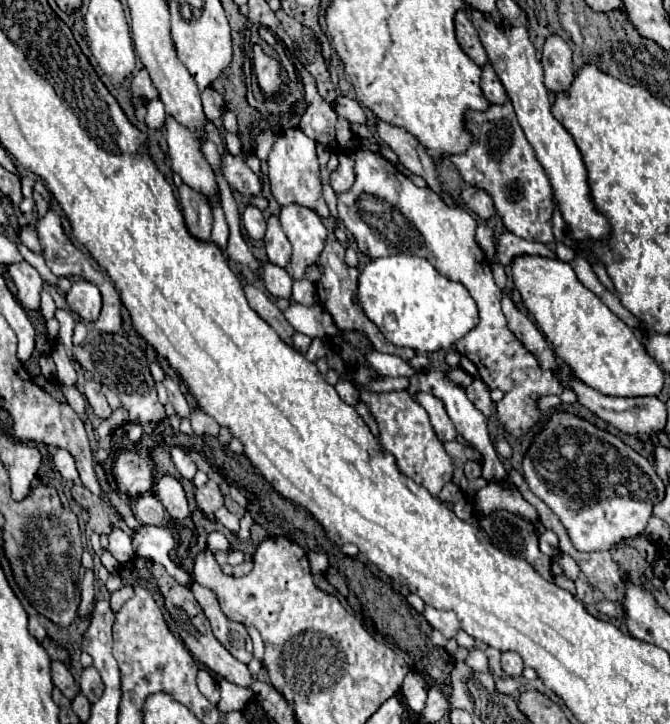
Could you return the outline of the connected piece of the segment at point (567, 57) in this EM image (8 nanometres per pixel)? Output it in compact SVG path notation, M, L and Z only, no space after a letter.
M550 36L544 44L542 52L542 66L544 66L544 84L546 88L556 94L556 80L562 84L562 90L568 94L574 68L572 68L572 50L560 36Z

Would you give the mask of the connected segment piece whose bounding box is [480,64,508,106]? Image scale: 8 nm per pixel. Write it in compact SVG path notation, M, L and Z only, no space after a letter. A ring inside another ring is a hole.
M488 64L482 68L482 82L480 82L480 86L482 86L482 92L484 92L484 96L488 98L490 104L502 106L508 100L506 90L504 90L500 78L492 70L492 66L488 66Z

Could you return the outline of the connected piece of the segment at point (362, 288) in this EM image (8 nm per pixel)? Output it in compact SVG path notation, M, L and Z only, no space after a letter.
M394 254L394 256L370 260L358 278L356 304L394 346L406 346L416 352L450 350L464 334L468 334L478 324L476 302L460 282L452 282L440 276L426 258L406 256L406 254Z

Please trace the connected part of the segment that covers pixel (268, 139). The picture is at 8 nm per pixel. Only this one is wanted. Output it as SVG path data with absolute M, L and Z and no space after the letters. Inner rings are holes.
M262 132L258 138L256 138L256 156L264 162L266 158L268 158L268 152L270 152L270 148L272 148L272 142L274 142L274 134L270 134L270 132Z

